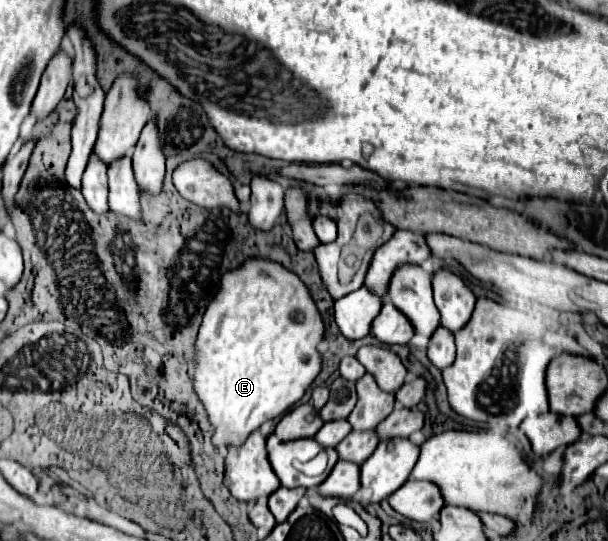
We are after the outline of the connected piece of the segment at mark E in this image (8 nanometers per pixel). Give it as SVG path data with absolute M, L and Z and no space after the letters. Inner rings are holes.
M250 258L244 264L240 264L236 270L228 270L228 272L222 274L220 288L214 294L214 298L210 300L210 304L206 306L204 320L202 320L202 326L200 326L200 332L198 332L198 340L196 340L196 354L198 354L198 358L196 358L196 372L194 372L194 388L196 388L198 398L206 406L206 412L210 416L210 422L216 428L214 444L220 450L226 450L226 446L230 446L230 444L234 444L234 446L242 444L252 430L260 428L266 420L272 420L278 414L284 414L290 406L294 406L306 394L306 390L310 388L310 384L314 382L314 378L320 374L320 368L322 368L322 358L320 358L320 352L318 352L318 344L320 344L322 336L324 336L324 320L322 320L322 314L320 314L316 302L312 300L310 290L306 288L306 284L292 270L284 268L278 262L266 260L266 258Z

